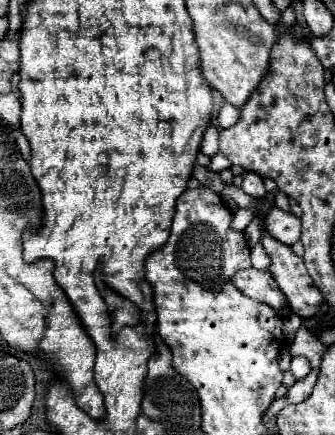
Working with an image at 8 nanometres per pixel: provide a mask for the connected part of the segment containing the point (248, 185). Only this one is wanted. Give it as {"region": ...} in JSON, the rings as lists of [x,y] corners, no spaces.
{"region":[[[245,172],[243,174],[243,190],[253,196],[253,198],[263,198],[265,196],[265,186],[263,186],[263,178],[259,174],[253,172]]]}

